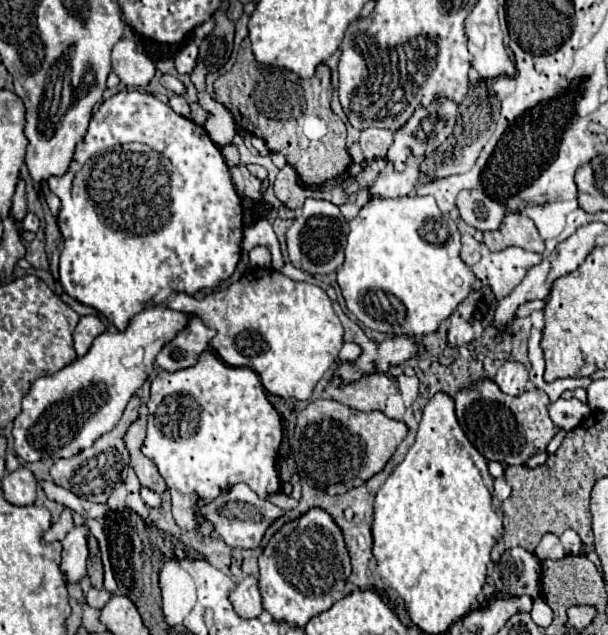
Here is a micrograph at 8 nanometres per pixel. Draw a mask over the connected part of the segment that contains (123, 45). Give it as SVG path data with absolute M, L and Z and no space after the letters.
M121 40L111 54L113 72L125 86L147 86L155 76L155 64L151 58L137 50L135 40Z

